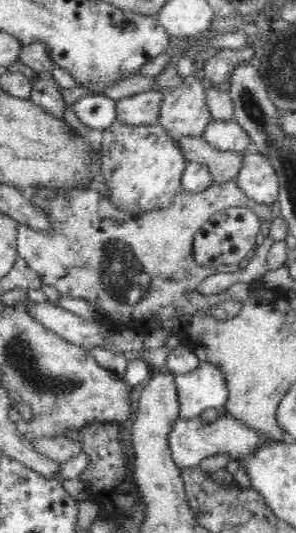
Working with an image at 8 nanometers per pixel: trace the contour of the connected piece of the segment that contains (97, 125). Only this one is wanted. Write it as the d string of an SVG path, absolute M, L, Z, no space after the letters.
M103 94L79 98L71 107L81 123L91 127L96 136L117 120L116 101Z

